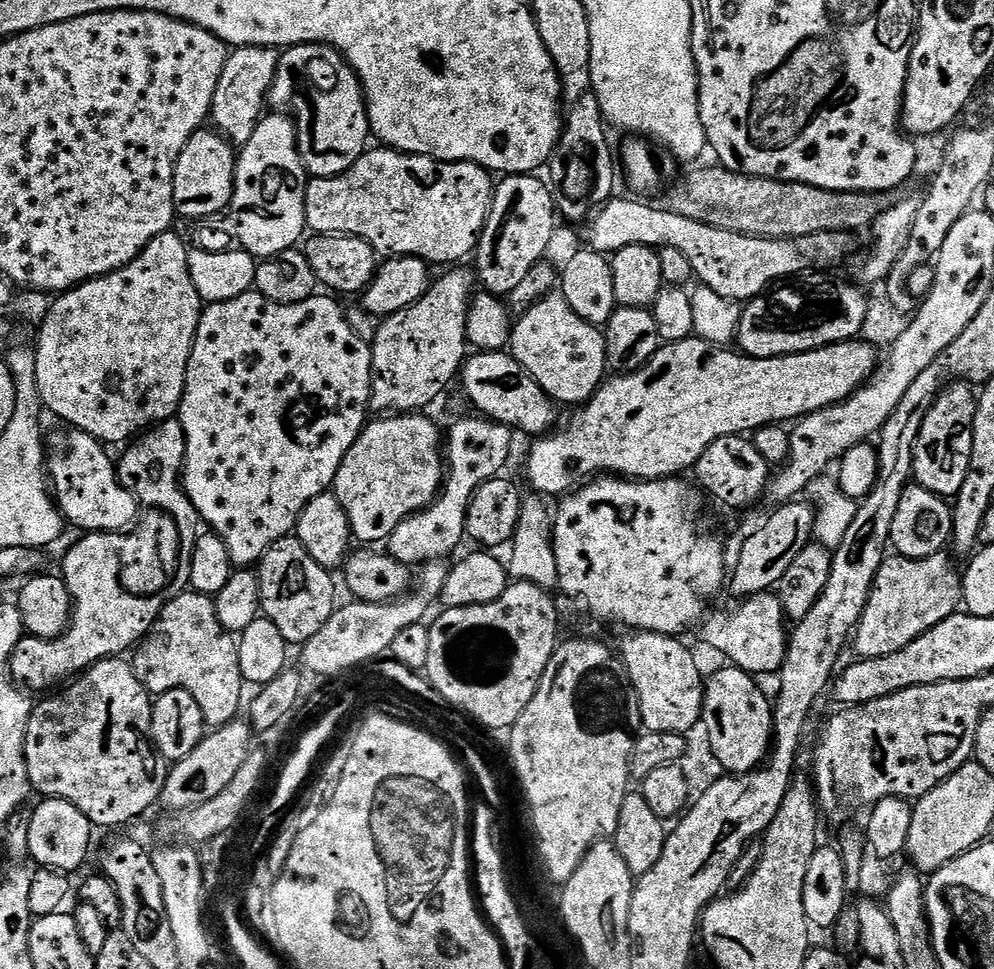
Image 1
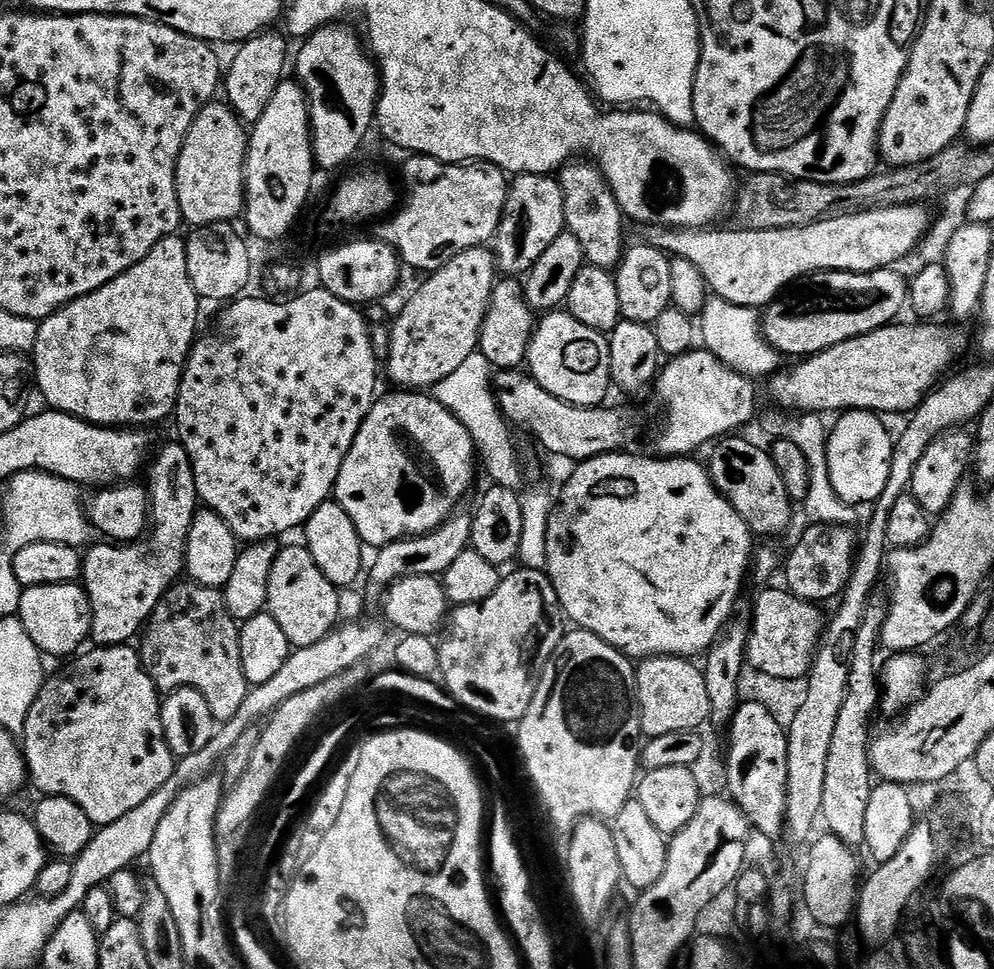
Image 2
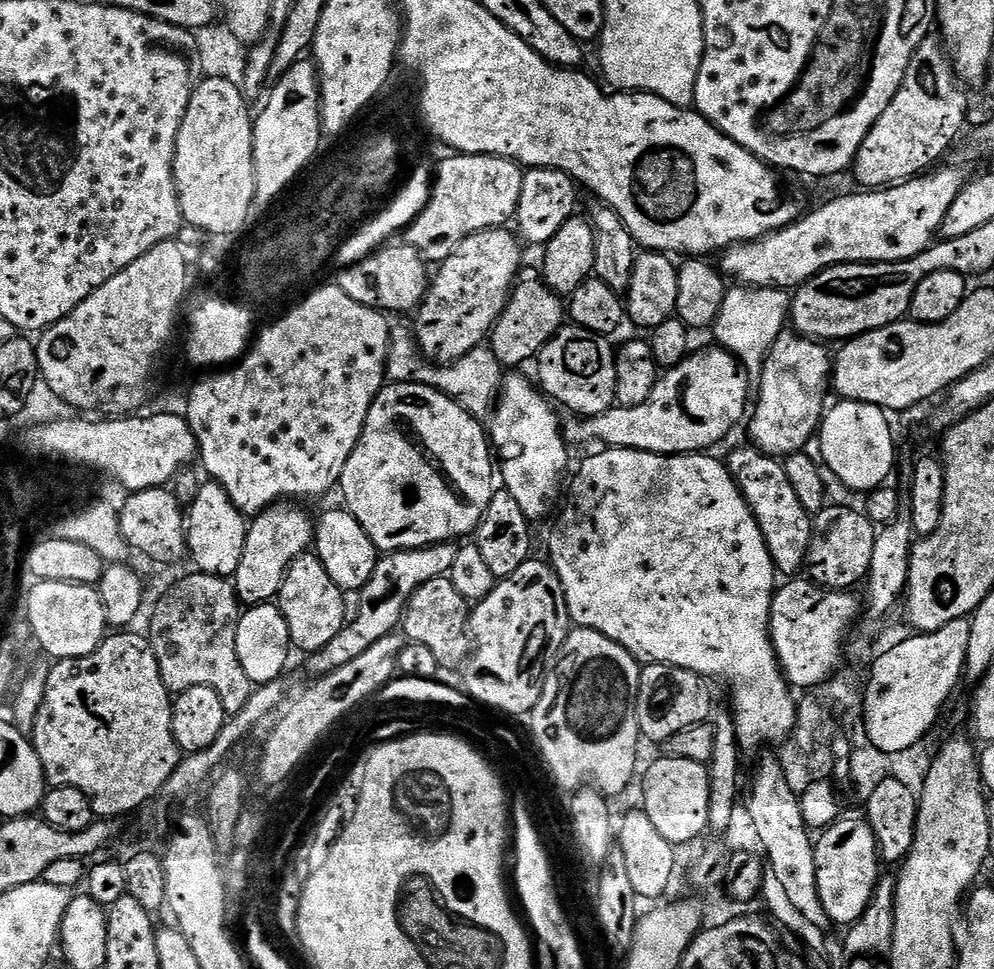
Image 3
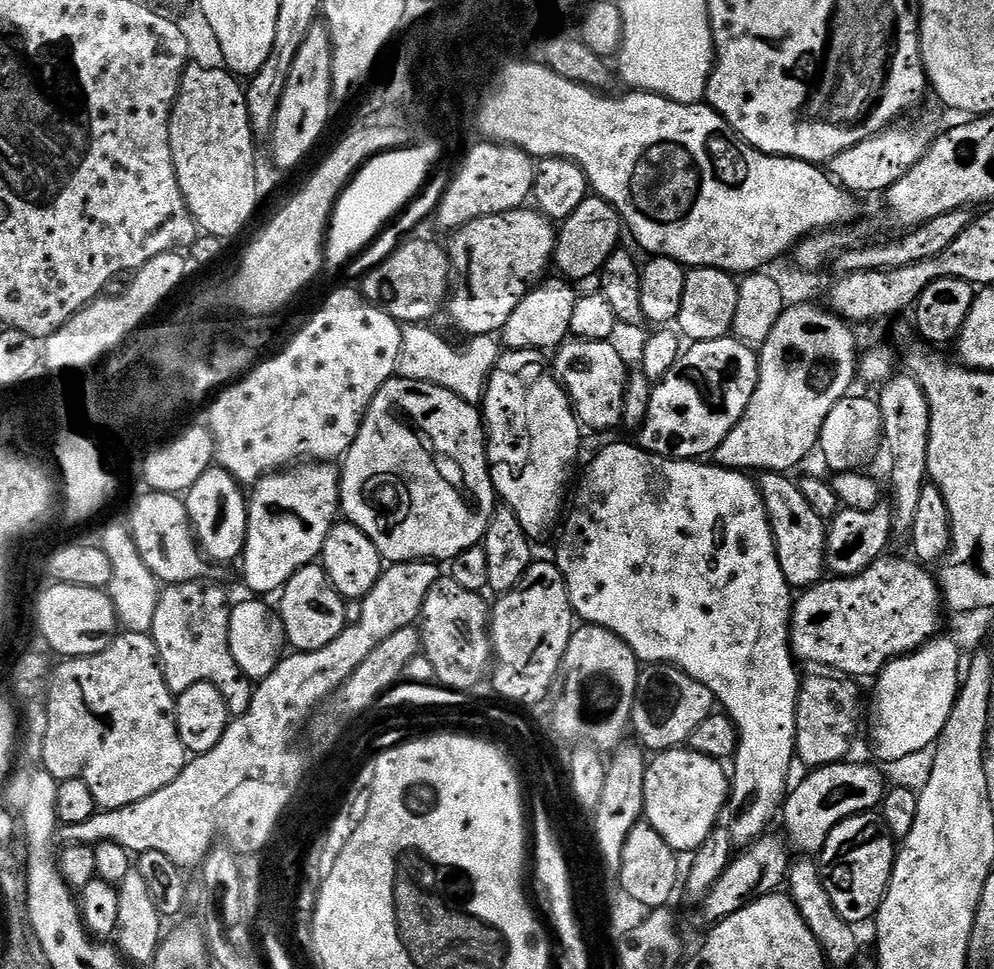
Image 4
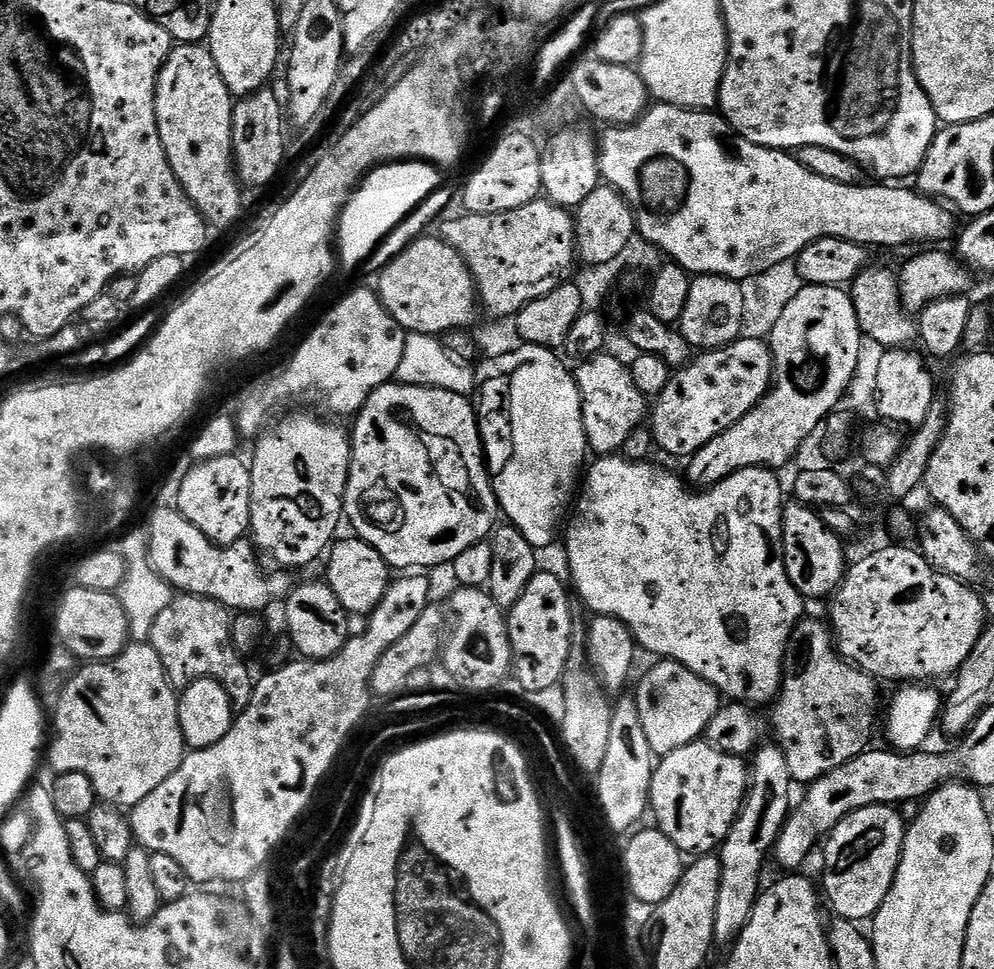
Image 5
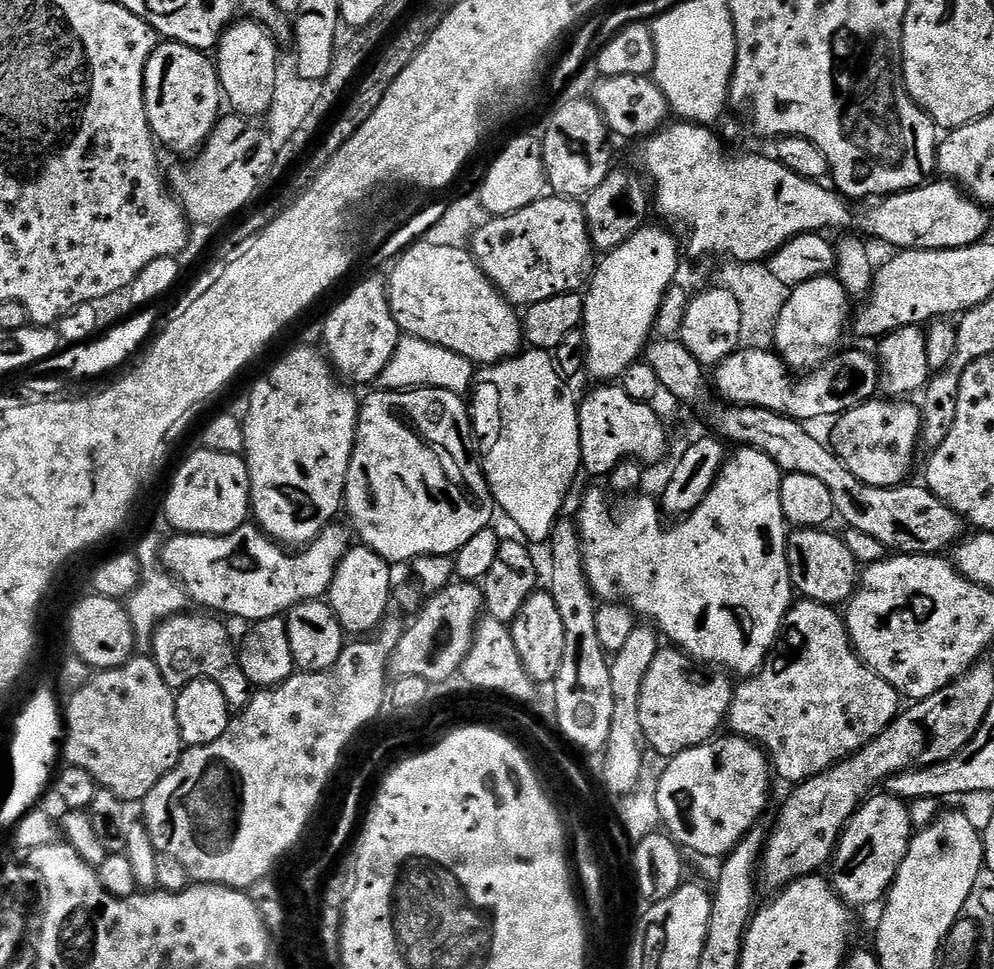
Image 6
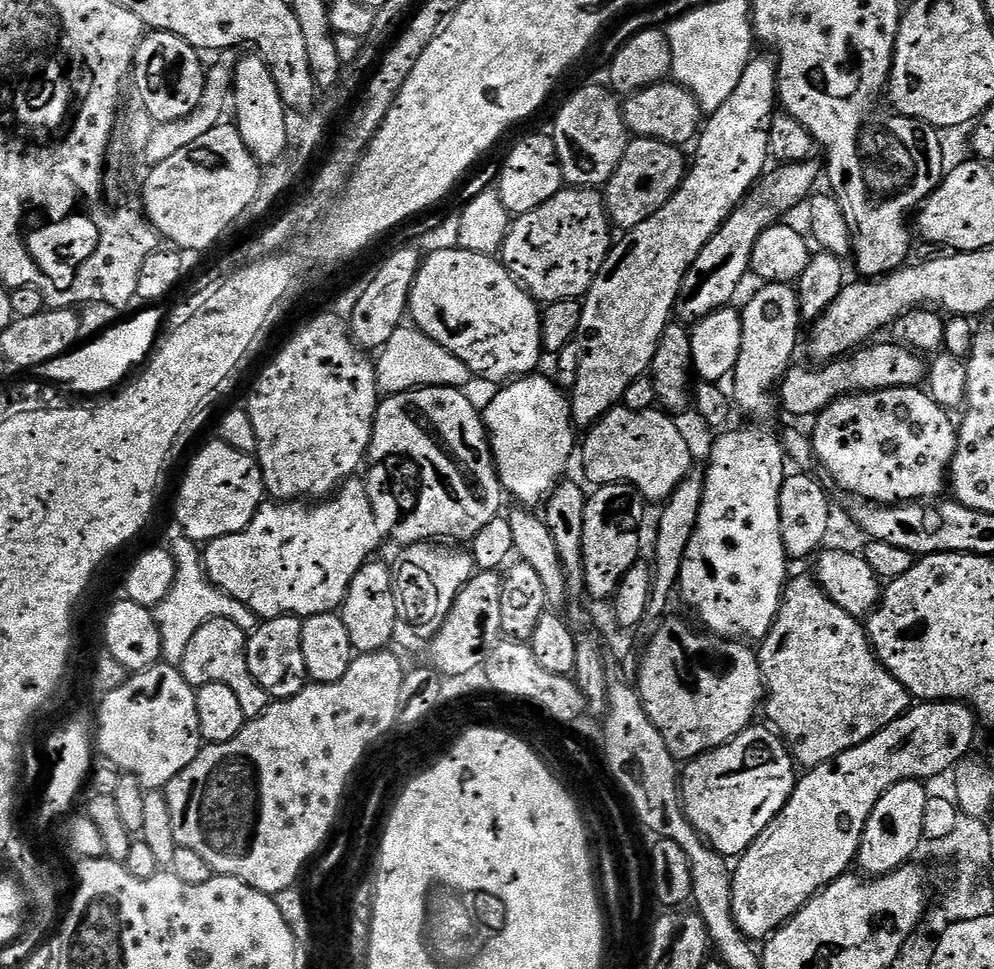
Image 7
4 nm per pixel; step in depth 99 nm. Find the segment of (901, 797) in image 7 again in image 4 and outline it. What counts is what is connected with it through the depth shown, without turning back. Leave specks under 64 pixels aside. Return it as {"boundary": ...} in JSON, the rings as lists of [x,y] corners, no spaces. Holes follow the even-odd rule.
{"boundary":[[[875,811],[863,812],[843,820],[830,830],[830,838],[826,838],[825,846],[818,853],[820,876],[824,879],[826,894],[830,894],[830,902],[834,902],[834,910],[842,914],[844,921],[853,926],[860,926],[863,920],[871,921],[879,910],[888,883],[892,877],[892,868],[896,864],[897,841],[889,832],[884,818]]]}

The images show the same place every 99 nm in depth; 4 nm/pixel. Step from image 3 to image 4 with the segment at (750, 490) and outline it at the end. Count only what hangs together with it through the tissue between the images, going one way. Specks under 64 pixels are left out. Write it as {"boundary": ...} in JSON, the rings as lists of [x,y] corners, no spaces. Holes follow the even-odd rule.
{"boundary":[[[760,472],[758,487],[768,511],[782,574],[793,590],[803,590],[820,583],[826,576],[826,538],[828,524],[806,502],[799,483],[788,474]]]}

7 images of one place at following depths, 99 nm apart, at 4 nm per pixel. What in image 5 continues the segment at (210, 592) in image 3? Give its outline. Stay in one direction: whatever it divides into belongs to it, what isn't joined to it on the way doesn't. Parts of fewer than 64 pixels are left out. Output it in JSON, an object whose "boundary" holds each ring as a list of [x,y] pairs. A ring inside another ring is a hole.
{"boundary":[[[180,594],[154,618],[150,643],[158,650],[158,658],[162,658],[173,688],[189,688],[195,680],[216,680],[232,699],[233,709],[242,710],[250,706],[254,676],[248,673],[245,657],[232,640],[233,619],[230,609],[217,600]]]}

